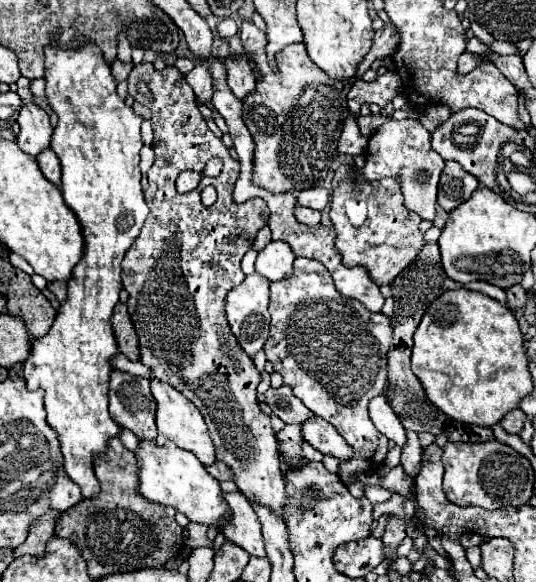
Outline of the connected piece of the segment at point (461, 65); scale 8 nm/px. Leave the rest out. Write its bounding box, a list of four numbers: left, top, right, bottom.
[458,52,491,74]

